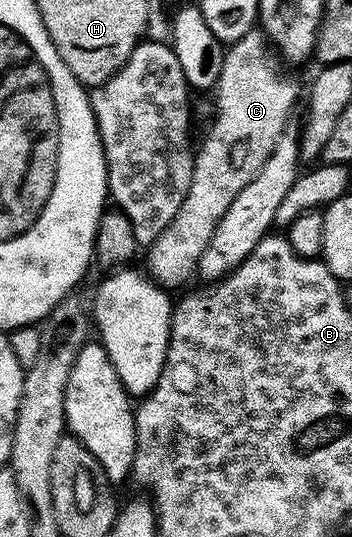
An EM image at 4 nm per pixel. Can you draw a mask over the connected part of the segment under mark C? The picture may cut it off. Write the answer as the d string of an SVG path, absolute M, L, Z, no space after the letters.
M260 30L248 32L234 43L227 45L222 62L222 74L218 74L218 82L214 89L216 117L213 118L204 141L201 144L199 141L195 149L190 190L186 190L186 198L182 198L182 206L178 214L174 214L170 226L166 226L166 230L162 230L162 234L158 234L156 241L146 248L147 275L165 290L180 288L192 275L194 277L197 275L202 250L210 246L210 238L214 238L214 230L218 222L222 222L222 214L230 210L230 202L234 202L234 198L242 194L243 188L250 186L250 182L260 173L262 166L266 166L266 158L270 158L278 138L284 129L289 127L288 115L296 104L296 84L280 73L280 68L276 65L272 54L274 55L274 52L270 47L270 40Z

